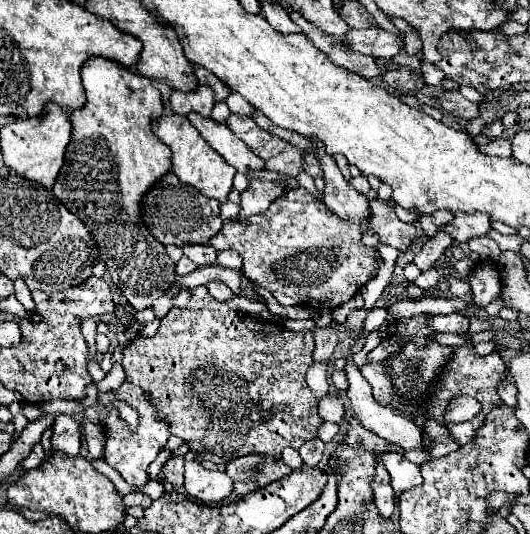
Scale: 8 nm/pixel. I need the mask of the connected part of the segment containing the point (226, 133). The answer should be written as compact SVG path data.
M191 114L189 116L191 124L197 128L197 132L203 136L203 140L217 152L221 154L221 158L231 164L237 172L241 174L249 174L253 170L263 170L265 162L253 154L253 150L241 140L237 138L227 124L215 122L211 118L203 118L199 114Z

